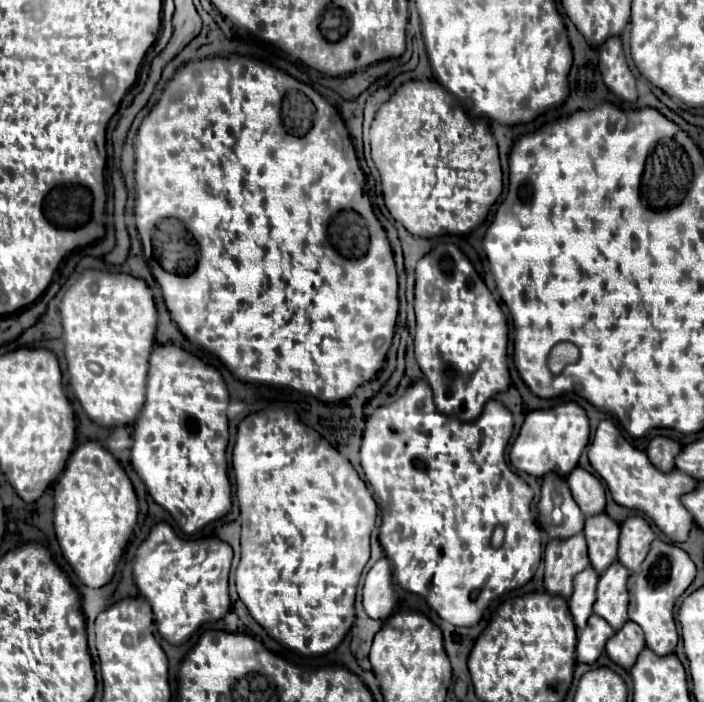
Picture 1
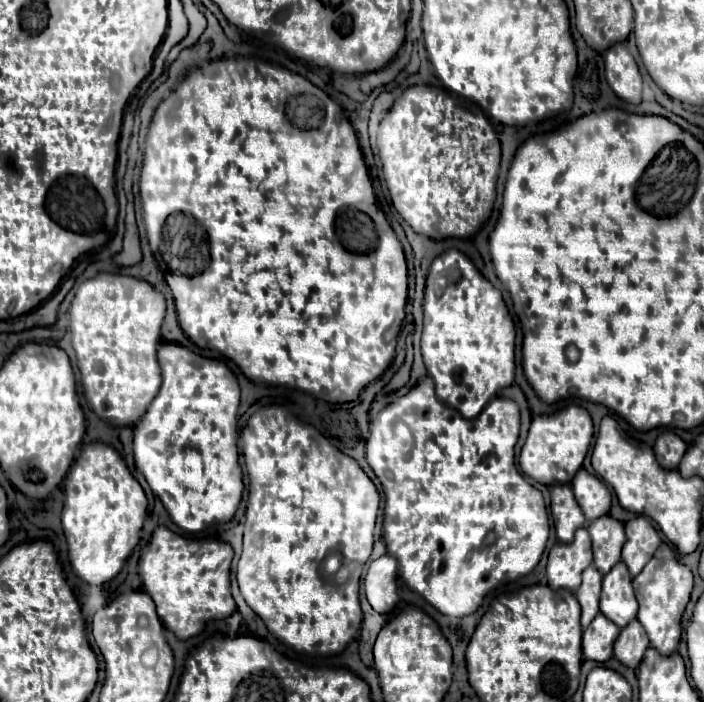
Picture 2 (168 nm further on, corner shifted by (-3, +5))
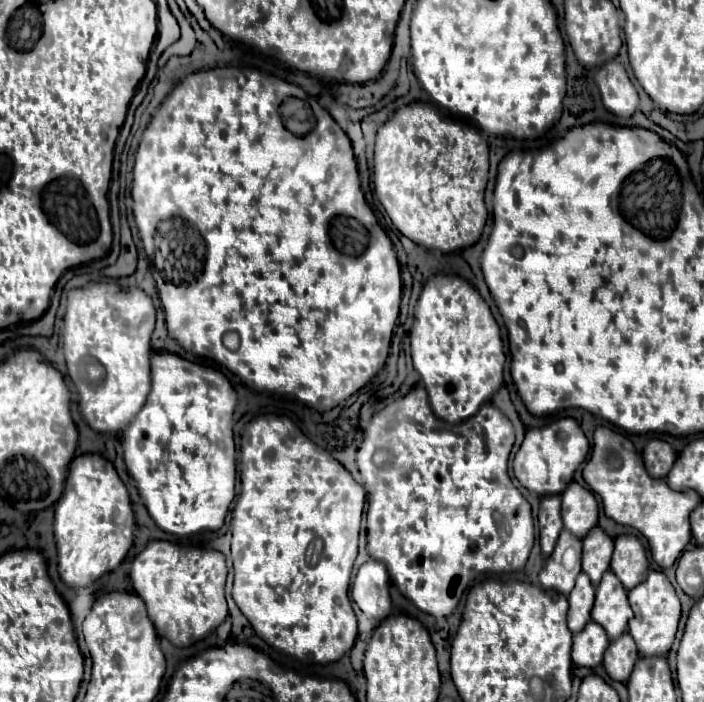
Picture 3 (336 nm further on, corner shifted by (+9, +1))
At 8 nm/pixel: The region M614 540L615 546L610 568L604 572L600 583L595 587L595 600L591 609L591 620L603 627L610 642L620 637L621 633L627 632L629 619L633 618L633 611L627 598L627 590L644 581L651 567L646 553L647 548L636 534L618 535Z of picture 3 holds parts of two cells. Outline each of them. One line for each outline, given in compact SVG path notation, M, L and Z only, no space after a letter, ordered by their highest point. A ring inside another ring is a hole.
M636 534L618 535L609 570L614 572L626 590L644 581L651 564L643 542Z
M605 571L595 587L591 620L603 627L611 642L621 633L627 632L630 618L633 618L633 611L628 602L627 590L613 571Z

